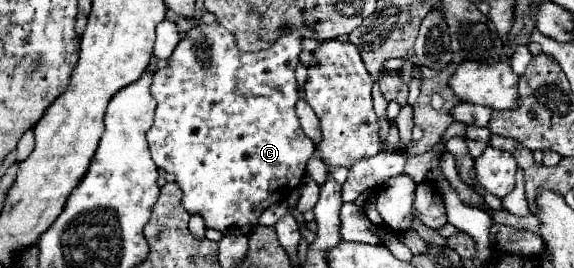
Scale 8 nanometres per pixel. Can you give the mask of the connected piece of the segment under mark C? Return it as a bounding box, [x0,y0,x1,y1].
[147,23,315,235]

